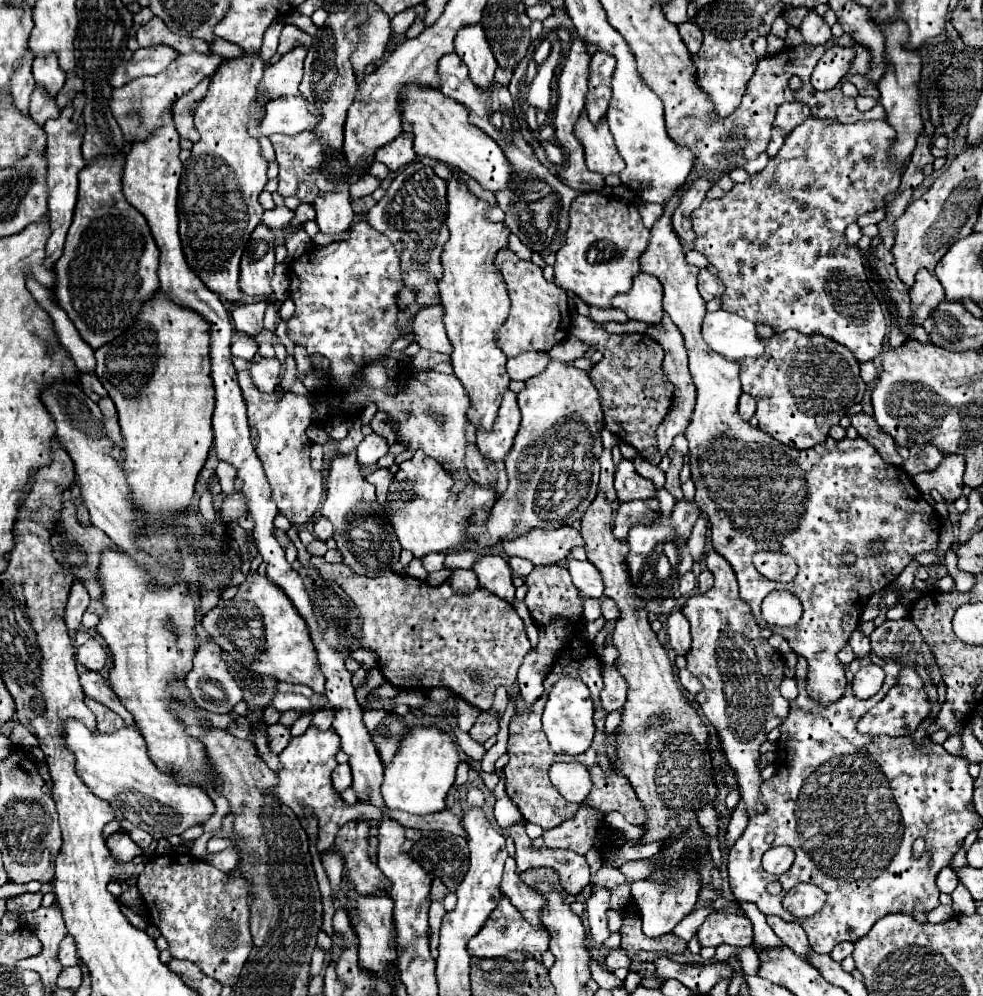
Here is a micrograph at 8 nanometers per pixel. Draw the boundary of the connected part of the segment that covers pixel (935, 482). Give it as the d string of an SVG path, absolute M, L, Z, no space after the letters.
M945 453L939 467L931 473L919 473L913 477L913 483L921 493L929 493L931 489L937 489L947 503L953 503L961 497L963 489L963 471L965 471L965 459L963 455Z

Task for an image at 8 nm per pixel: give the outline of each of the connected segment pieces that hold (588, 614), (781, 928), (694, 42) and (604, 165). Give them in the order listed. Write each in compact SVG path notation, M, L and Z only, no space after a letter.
M585 599L585 603L583 603L583 615L585 615L587 621L599 619L599 617L603 615L603 611L601 611L601 601L599 601L599 599Z
M767 915L767 923L771 923L771 929L775 931L775 935L777 935L779 939L783 939L783 943L785 943L791 951L795 951L801 959L809 961L809 949L811 949L811 947L809 947L809 941L807 941L807 935L805 935L803 927L801 927L797 921L787 923L787 921L779 919L779 917Z
M687 21L687 23L679 25L679 35L681 35L683 43L687 45L687 49L691 51L691 55L695 55L699 51L699 47L701 47L701 41L703 41L701 29L693 21Z
M581 113L575 135L585 149L585 163L589 171L595 171L607 177L607 175L619 175L625 169L625 161L621 159L613 143L613 135L607 127L607 121L593 125L587 119L587 115Z

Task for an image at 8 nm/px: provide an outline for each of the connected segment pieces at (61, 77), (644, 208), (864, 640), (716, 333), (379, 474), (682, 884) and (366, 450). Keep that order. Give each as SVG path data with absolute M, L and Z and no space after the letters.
M55 55L35 57L33 59L33 77L35 77L35 83L41 89L45 89L45 93L49 97L55 97L67 79L67 75L61 71Z
M645 203L645 205L639 205L639 211L641 211L641 217L643 217L643 223L647 229L651 229L655 225L655 221L663 215L663 205L655 205L655 203Z
M859 629L855 631L855 635L851 635L849 645L851 645L851 649L853 649L853 653L855 653L855 657L857 657L857 659L865 659L865 657L871 653L869 637L865 637Z
M723 309L705 315L703 339L731 361L765 355L765 343L757 333L757 325Z
M373 469L365 479L377 487L377 503L383 503L385 495L387 495L387 487L389 487L393 475L387 469Z
M677 873L669 883L657 883L657 881L631 881L631 895L633 901L639 907L639 917L643 921L643 933L647 937L661 937L673 931L673 927L693 909L697 897L699 897L699 875L689 873L681 875Z
M371 433L369 437L365 437L359 447L357 447L357 461L359 465L363 467L369 467L369 465L375 465L379 457L383 457L387 453L387 441L375 433Z

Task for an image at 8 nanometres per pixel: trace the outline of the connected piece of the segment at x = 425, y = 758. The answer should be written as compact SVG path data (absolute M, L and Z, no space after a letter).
M415 727L415 729L411 729L407 733L407 737L403 739L401 747L399 747L399 755L395 755L395 763L391 763L391 767L385 769L385 781L381 785L385 805L389 809L399 809L399 811L413 813L413 815L429 815L429 813L443 811L447 791L455 781L457 765L459 765L459 751L457 751L457 745L451 741L451 737L447 733L443 733L435 727L429 727L429 729Z

